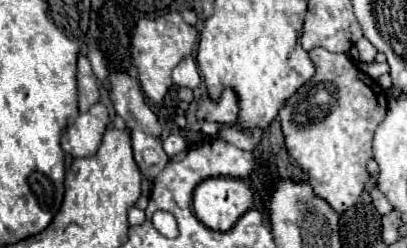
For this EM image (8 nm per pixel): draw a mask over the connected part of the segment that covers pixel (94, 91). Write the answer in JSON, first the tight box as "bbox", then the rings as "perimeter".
{"bbox":[77,54,99,112],"perimeter":[[[81,54],[77,62],[77,94],[79,94],[79,112],[85,112],[89,110],[89,106],[99,102],[97,78],[85,54]]]}

